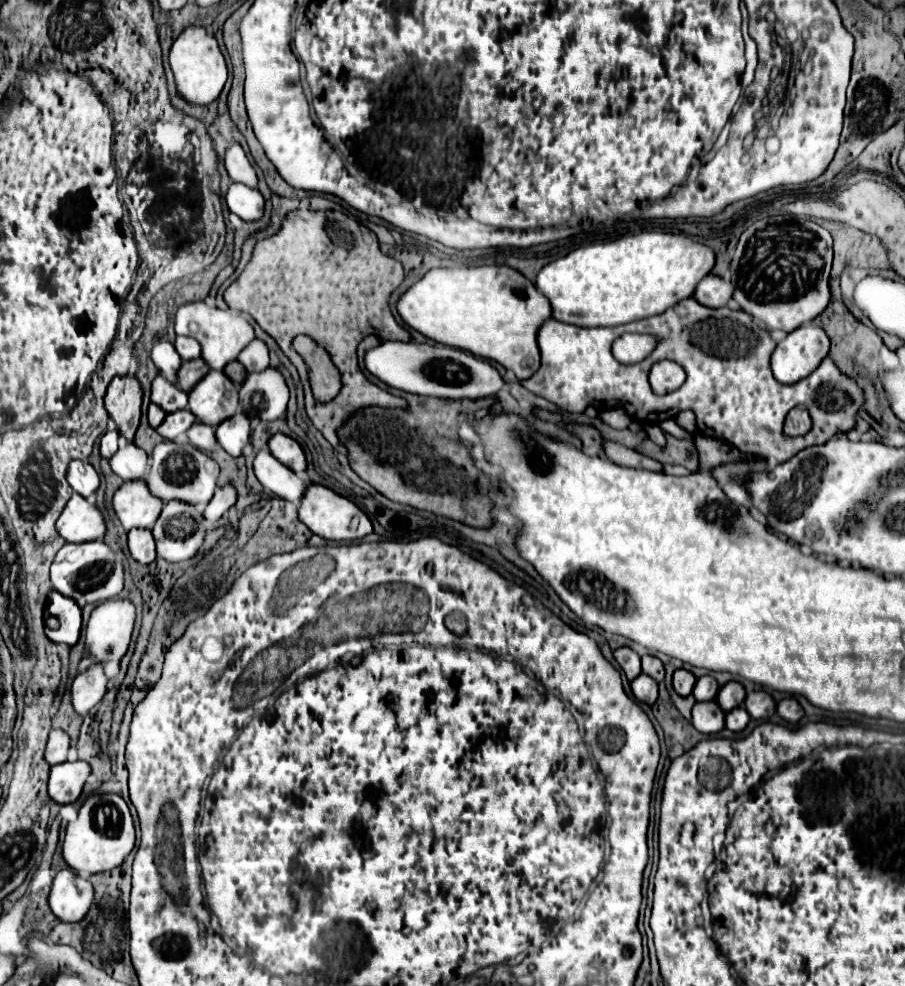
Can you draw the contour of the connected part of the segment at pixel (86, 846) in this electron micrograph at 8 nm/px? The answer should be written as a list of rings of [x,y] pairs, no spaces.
[[[92,793],[84,801],[78,819],[68,823],[62,853],[74,871],[80,875],[94,875],[118,867],[134,849],[134,843],[136,829],[126,801],[114,793]]]

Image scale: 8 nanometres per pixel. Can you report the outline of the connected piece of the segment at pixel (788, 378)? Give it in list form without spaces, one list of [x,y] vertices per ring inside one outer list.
[[[814,323],[788,333],[772,353],[772,373],[780,383],[798,383],[808,377],[828,355],[830,339],[826,331]]]

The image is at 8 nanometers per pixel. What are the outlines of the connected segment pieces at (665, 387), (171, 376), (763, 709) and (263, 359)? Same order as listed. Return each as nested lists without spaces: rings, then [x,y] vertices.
[[[658,361],[650,371],[650,387],[654,393],[672,393],[686,381],[686,371],[674,361]]]
[[[160,341],[154,345],[152,349],[152,361],[156,363],[156,367],[160,369],[160,373],[170,381],[176,383],[176,371],[180,369],[180,355],[176,353],[174,345],[168,341]]]
[[[752,691],[744,699],[744,707],[754,719],[770,719],[776,713],[776,701],[766,691]]]
[[[254,339],[244,347],[244,351],[238,355],[238,361],[246,367],[248,373],[264,371],[268,367],[268,347],[262,339]]]

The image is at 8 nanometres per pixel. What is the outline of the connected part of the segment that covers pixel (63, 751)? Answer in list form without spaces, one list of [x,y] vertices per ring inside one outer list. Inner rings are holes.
[[[54,729],[50,733],[48,745],[46,745],[46,761],[50,765],[64,763],[68,759],[68,749],[70,749],[70,737],[62,729]]]

